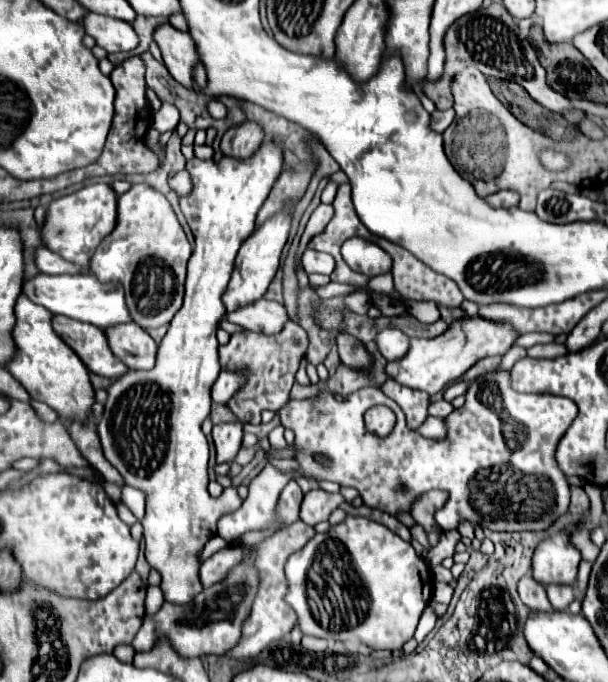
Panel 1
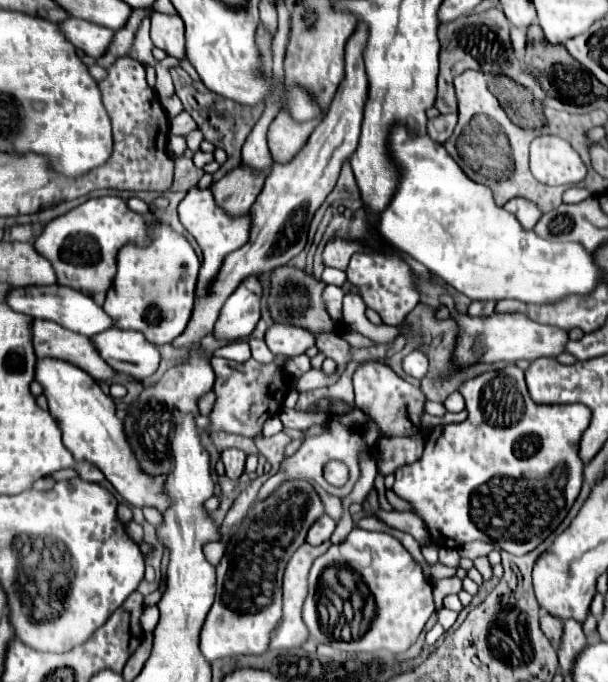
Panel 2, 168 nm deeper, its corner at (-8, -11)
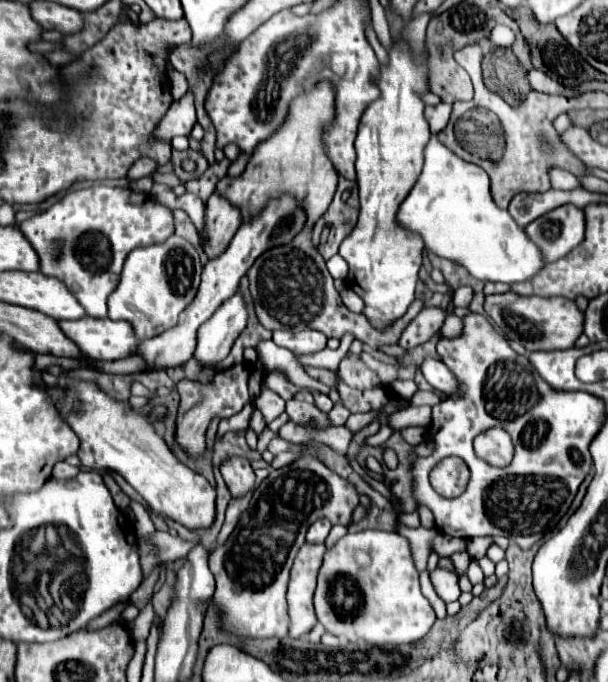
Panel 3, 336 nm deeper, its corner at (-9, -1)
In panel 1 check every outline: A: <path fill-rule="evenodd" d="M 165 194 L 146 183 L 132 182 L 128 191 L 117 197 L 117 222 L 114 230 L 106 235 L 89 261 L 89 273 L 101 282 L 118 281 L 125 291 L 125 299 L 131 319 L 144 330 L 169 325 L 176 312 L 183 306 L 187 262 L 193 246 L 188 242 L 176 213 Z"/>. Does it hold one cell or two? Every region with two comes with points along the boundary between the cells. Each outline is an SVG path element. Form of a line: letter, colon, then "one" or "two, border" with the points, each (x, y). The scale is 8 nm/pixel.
A: one

